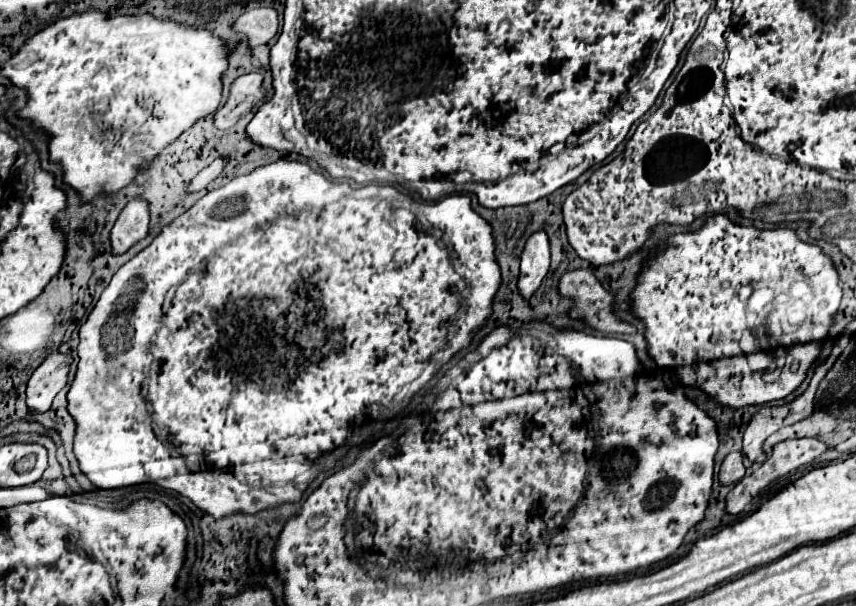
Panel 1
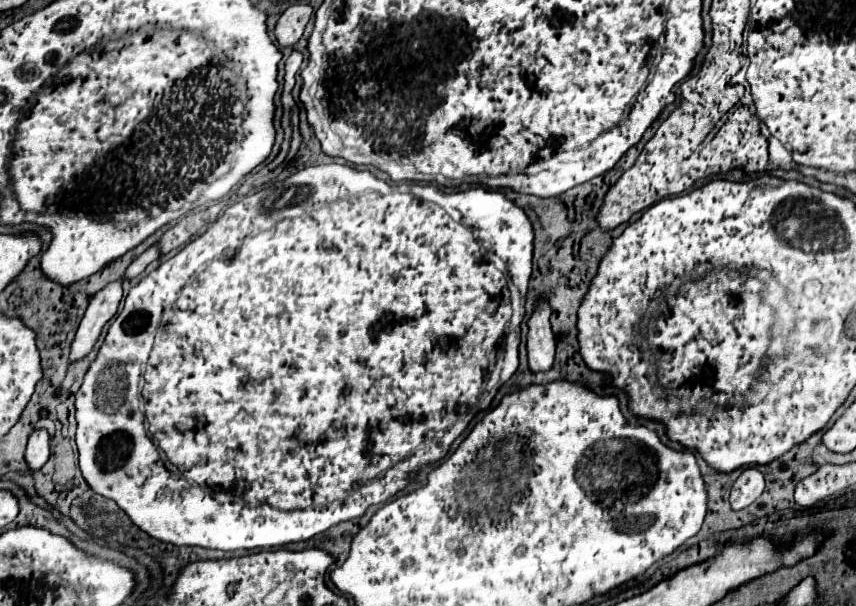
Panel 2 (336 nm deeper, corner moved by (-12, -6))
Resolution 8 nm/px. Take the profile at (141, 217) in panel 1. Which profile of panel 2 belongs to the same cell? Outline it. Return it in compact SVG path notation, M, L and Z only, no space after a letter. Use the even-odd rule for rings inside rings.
M110 282L106 284L88 304L88 310L80 322L80 328L76 332L76 338L72 342L72 354L70 360L80 360L82 356L86 356L92 346L96 344L104 324L116 314L118 304L122 300L122 282Z

